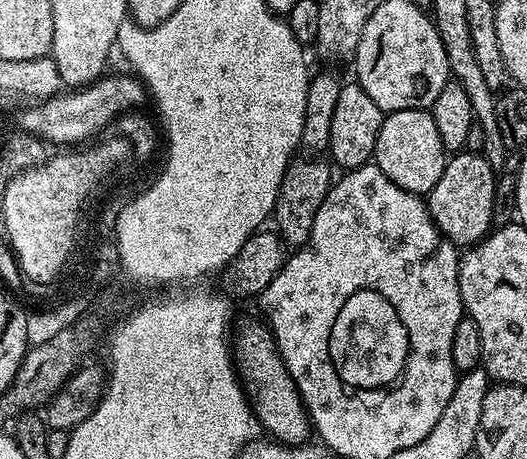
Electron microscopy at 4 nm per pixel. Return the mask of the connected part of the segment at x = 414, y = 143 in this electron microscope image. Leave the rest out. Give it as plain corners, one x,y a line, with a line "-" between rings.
429,110
392,111
383,118
376,137
373,166
380,168
400,189
419,197
429,196
430,190
446,171
448,152
436,129
436,121

